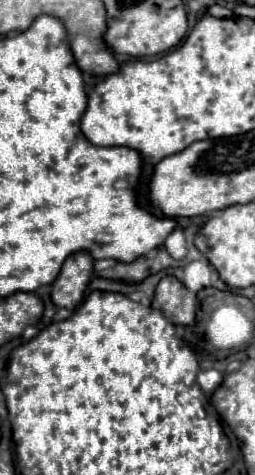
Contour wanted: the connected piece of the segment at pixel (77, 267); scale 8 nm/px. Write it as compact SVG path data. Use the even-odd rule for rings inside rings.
M76 252L62 264L58 278L52 282L52 302L58 308L74 312L82 302L84 290L92 276L94 260L86 252Z

